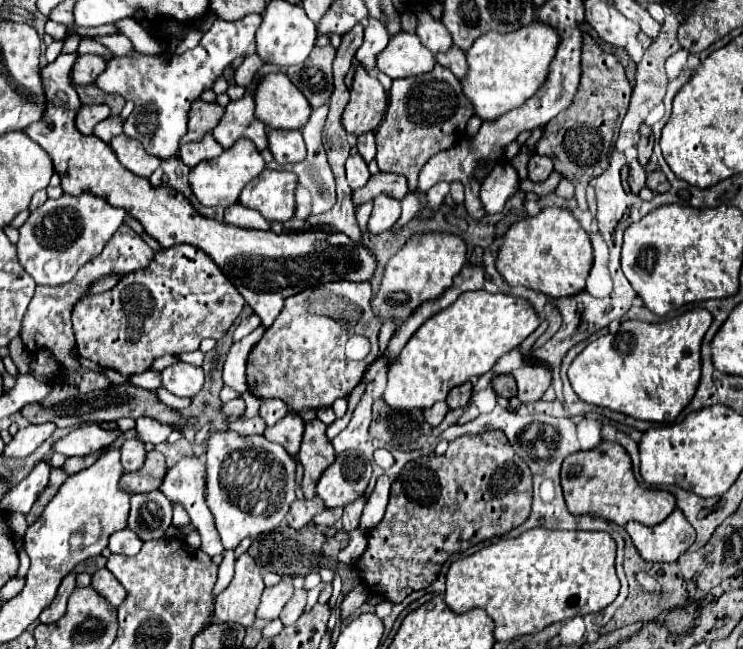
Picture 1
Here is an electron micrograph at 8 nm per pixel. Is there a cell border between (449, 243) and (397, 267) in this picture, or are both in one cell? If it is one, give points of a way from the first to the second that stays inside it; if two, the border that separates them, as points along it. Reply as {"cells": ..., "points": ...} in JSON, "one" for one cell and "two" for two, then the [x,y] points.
{"cells":"one","points":[[425,266]]}

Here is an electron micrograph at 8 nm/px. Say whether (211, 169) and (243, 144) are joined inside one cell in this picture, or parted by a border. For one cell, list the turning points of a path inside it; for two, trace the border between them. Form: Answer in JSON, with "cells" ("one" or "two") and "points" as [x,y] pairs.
{"cells":"one","points":[[218,180]]}

